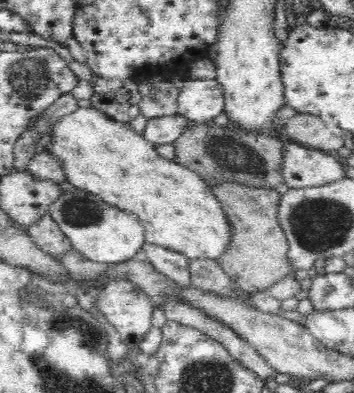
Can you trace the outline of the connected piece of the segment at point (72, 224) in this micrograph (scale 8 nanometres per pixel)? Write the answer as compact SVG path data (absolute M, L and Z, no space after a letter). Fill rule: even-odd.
M80 189L62 192L49 206L49 211L71 241L71 246L76 247L76 250L93 262L108 265L130 260L146 243L145 228L135 214L110 206L97 196Z

